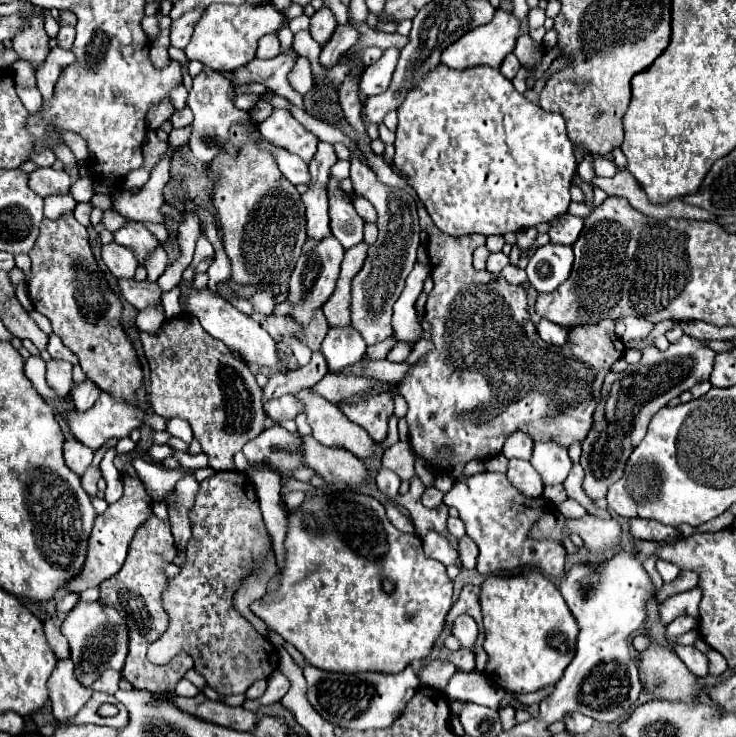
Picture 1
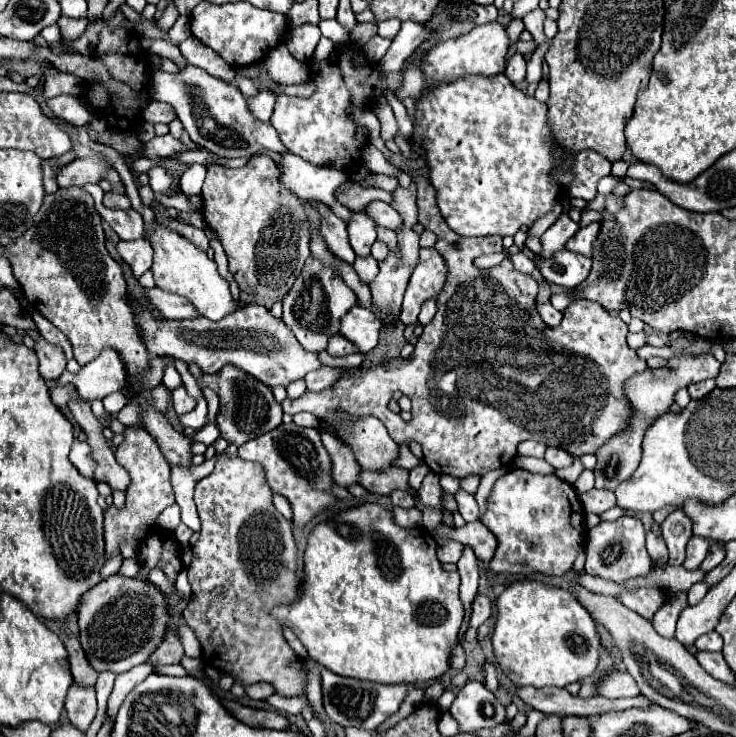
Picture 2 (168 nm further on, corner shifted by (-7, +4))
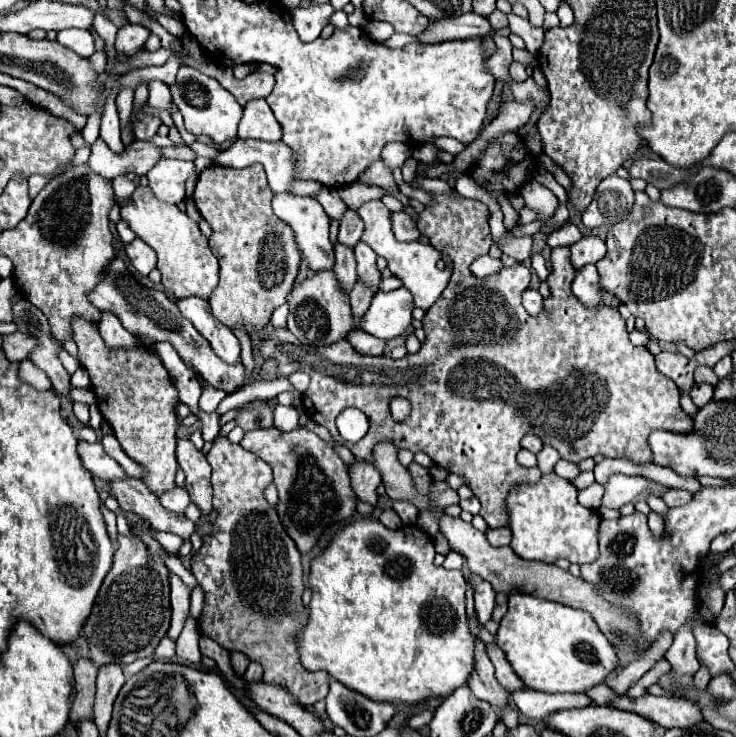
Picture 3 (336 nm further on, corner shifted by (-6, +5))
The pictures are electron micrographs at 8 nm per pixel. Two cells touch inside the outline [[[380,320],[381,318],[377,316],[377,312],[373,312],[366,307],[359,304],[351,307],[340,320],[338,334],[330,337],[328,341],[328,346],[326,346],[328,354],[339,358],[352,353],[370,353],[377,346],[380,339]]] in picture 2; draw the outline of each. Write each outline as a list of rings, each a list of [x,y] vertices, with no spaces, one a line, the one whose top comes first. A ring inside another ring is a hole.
[[[357,304],[340,320],[338,335],[350,341],[358,353],[368,354],[379,342],[380,320],[377,312]]]
[[[335,335],[334,337],[330,337],[328,341],[328,346],[326,346],[326,350],[329,355],[333,357],[344,357],[345,355],[350,355],[354,353],[358,353],[358,349],[354,348],[350,341],[346,341],[345,337],[342,335]]]

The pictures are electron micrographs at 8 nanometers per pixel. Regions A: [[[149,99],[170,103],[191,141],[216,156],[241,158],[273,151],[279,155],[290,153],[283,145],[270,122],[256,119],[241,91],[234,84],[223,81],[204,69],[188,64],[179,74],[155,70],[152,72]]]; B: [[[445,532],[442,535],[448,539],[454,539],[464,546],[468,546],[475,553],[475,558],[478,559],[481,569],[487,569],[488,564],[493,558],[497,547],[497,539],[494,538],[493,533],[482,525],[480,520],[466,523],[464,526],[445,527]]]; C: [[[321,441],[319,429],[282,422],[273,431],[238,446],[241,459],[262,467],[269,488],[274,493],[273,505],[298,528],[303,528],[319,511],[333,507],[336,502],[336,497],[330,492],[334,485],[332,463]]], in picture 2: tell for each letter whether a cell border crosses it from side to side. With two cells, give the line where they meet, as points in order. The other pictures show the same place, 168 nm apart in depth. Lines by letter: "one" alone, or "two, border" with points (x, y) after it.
A: one
B: one
C: two, border (274, 494), (280, 494), (291, 505), (292, 521)

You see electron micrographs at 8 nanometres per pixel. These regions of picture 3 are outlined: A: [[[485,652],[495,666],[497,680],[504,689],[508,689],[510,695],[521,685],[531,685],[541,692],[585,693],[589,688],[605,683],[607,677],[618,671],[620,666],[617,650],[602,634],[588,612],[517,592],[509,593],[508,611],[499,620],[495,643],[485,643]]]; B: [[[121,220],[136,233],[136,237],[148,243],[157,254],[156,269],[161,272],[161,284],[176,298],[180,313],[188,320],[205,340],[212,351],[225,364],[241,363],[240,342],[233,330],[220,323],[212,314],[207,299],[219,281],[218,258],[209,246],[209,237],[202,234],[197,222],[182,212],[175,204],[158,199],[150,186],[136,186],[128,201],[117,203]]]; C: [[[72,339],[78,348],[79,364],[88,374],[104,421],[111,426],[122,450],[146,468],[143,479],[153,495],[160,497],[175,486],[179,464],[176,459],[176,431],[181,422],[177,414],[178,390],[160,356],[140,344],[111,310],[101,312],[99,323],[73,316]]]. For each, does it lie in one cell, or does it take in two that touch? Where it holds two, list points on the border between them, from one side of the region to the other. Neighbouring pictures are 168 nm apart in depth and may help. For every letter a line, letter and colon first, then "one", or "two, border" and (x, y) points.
A: two, border (494, 643), (503, 651), (513, 672), (523, 684)
B: two, border (176, 299), (192, 295), (206, 299)
C: two, border (99, 323), (100, 337), (110, 347), (140, 344)

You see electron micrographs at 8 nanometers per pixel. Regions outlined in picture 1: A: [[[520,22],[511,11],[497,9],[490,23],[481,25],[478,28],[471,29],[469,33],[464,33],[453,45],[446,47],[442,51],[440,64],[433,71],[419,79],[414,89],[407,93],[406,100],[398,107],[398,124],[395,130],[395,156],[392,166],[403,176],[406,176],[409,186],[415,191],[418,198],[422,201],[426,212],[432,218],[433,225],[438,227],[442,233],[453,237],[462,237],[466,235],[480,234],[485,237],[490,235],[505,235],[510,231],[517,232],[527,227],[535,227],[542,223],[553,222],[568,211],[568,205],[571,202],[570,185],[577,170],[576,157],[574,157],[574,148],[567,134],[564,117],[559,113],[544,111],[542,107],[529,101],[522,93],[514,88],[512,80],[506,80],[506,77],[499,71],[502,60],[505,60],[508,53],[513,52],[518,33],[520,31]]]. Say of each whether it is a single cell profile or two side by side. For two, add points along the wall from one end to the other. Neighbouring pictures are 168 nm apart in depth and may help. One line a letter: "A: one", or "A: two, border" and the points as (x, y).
A: two, border (440, 64), (445, 64), (457, 70), (477, 65), (487, 65), (498, 69)

